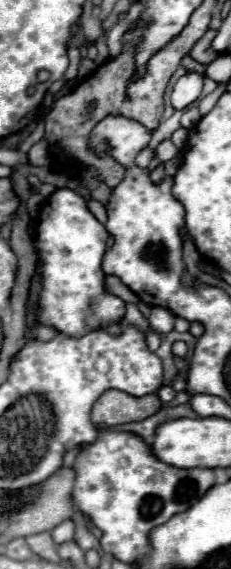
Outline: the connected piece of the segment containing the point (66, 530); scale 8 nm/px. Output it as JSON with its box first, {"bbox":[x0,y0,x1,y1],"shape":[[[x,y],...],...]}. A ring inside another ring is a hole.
{"bbox":[52,519,74,545],"shape":[[[66,519],[66,521],[62,521],[54,531],[52,531],[52,537],[54,537],[54,541],[60,545],[60,543],[64,543],[64,541],[72,541],[72,537],[74,537],[74,521],[72,519]]]}

